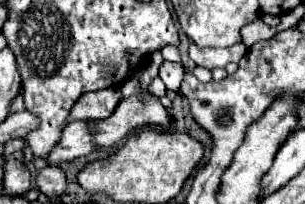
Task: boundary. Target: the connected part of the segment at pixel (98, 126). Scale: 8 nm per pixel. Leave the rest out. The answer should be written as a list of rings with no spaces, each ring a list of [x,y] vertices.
[[[150,63],[146,65],[140,83],[142,83],[142,91],[146,95],[144,101],[140,101],[138,97],[128,97],[122,99],[116,107],[116,111],[104,119],[104,121],[88,121],[92,127],[92,135],[96,141],[96,147],[112,147],[114,143],[122,141],[128,131],[136,131],[142,129],[144,125],[164,125],[168,121],[168,113],[166,107],[162,107],[162,103],[158,101],[158,97],[150,95],[146,91],[146,87],[150,85],[150,81],[158,75],[158,67],[150,67]]]

